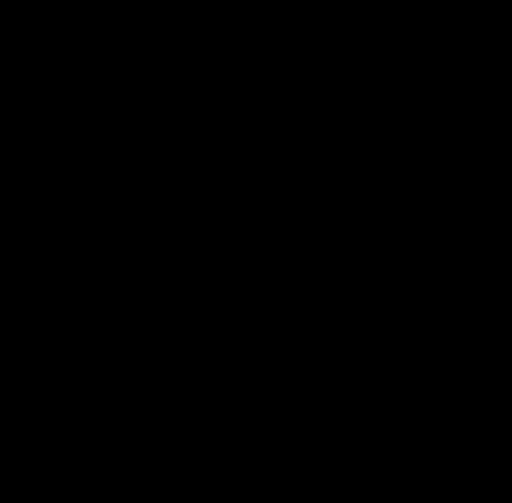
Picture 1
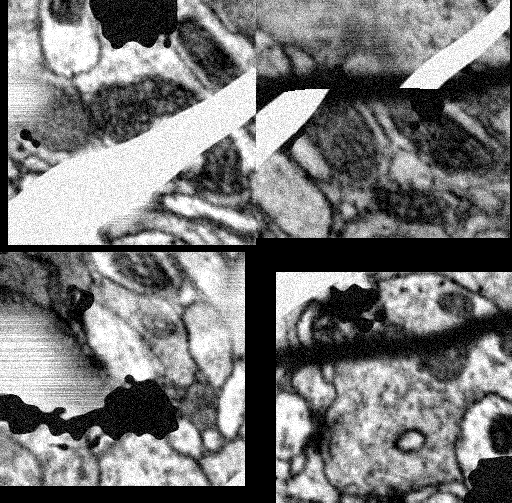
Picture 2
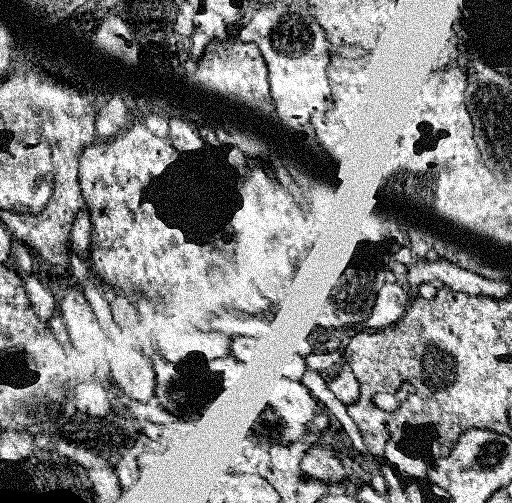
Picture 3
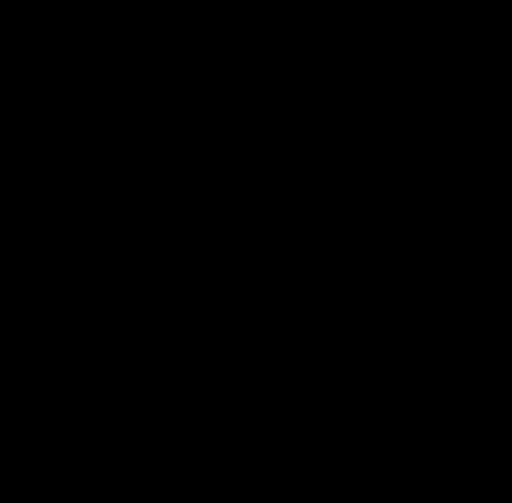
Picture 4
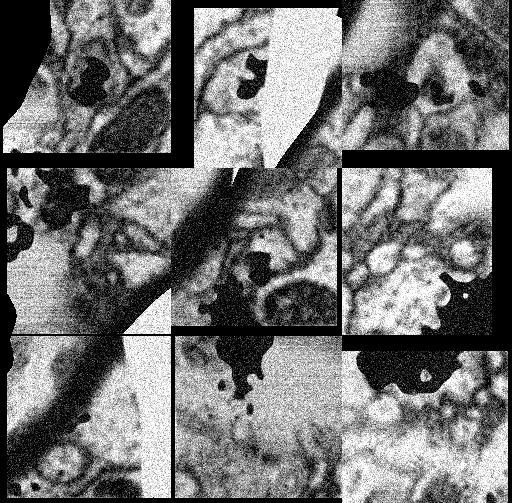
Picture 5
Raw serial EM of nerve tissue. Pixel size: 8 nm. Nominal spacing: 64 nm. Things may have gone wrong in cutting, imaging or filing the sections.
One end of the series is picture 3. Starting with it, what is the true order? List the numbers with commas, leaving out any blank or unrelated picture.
3, 5, 2

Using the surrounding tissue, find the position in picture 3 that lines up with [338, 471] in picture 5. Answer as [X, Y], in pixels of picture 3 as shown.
[314, 400]

